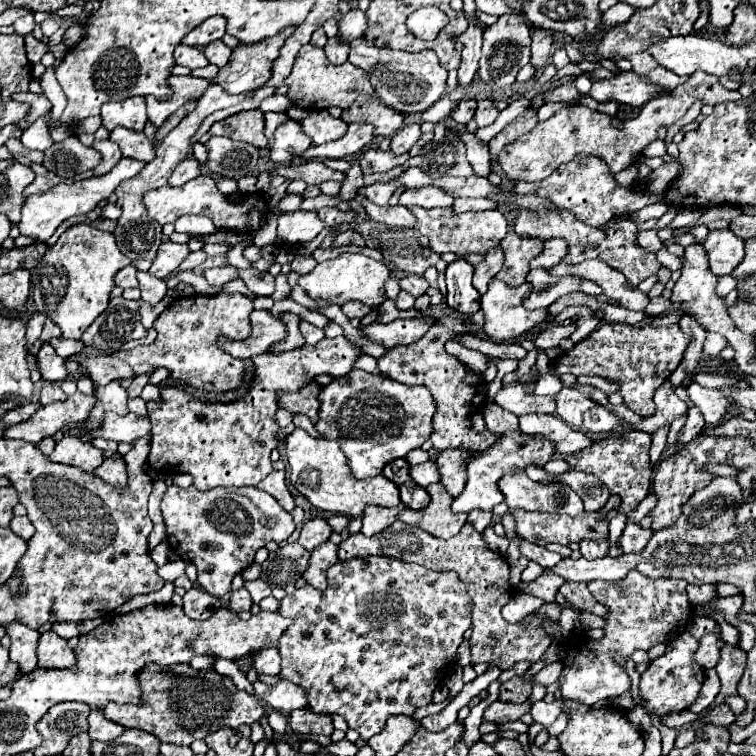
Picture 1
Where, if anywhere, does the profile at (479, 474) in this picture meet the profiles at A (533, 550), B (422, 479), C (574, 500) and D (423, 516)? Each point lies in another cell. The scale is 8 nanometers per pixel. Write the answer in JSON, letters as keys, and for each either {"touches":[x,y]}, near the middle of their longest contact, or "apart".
{"A":"apart","B":"apart","C":{"touches":[504,475]},"D":{"touches":[455,512]}}

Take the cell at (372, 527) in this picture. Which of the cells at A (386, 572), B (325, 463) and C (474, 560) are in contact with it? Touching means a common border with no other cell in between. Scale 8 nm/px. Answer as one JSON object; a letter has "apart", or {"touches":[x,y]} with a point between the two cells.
{"A":"apart","B":{"touches":[379,506]},"C":{"touches":[379,532]}}

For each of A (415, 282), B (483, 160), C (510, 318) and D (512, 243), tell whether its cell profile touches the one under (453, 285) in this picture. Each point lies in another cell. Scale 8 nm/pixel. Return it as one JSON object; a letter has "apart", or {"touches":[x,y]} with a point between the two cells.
{"A":"apart","B":"apart","C":{"touches":[480,301]},"D":"apart"}

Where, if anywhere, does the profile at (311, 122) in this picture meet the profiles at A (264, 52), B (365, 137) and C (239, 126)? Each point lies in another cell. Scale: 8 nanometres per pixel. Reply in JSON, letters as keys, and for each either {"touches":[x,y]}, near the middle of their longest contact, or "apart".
{"A":"apart","B":{"touches":[332,140]},"C":"apart"}

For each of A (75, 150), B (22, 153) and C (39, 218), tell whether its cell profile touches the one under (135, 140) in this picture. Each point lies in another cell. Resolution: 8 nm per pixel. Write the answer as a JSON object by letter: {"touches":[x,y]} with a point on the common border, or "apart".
{"A":"apart","B":"apart","C":{"touches":[135,159]}}

